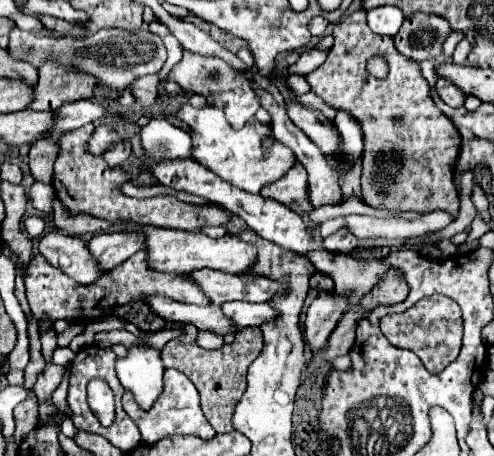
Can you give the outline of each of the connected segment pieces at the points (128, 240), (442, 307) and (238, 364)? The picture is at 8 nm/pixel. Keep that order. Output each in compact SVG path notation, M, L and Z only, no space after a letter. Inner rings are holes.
M126 228L120 232L96 234L88 242L88 248L92 250L92 254L96 256L96 260L100 262L100 266L104 270L112 270L114 266L128 260L132 254L144 250L144 246L146 246L144 242L146 242L144 234Z
M446 296L424 298L404 314L386 316L382 318L380 328L392 346L412 350L430 372L442 372L452 360L456 360L462 346L462 312L460 306Z
M242 328L240 334L236 334L232 344L224 344L222 350L204 350L194 344L194 340L188 336L184 342L168 342L162 348L162 362L166 368L176 368L182 374L186 374L202 400L202 410L206 414L206 420L216 432L230 432L232 428L232 410L236 402L244 394L246 386L246 370L252 364L252 360L258 358L258 354L264 348L264 338L260 328Z

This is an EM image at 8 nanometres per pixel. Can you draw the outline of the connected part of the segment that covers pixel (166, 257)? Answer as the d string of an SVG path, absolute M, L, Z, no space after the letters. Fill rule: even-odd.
M136 226L146 234L148 240L148 264L160 272L174 272L174 274L188 274L200 268L222 270L230 274L246 274L256 264L256 246L244 242L240 236L226 234L222 238L208 238L200 230L168 230L168 228L152 228L152 226Z

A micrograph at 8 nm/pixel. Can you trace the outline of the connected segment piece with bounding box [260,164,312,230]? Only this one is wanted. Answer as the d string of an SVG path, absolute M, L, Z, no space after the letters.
M296 164L284 178L280 178L280 182L266 186L264 192L260 192L260 194L264 198L272 198L272 200L292 208L294 212L298 212L308 222L308 230L312 230L312 222L308 218L308 212L312 210L312 206L308 206L308 198L304 198L306 188L308 188L308 174L300 164Z

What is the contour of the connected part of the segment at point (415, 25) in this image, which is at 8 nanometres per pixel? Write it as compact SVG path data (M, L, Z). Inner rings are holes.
M414 14L406 18L394 36L396 50L410 60L428 60L442 54L442 44L450 34L448 22L430 14Z

